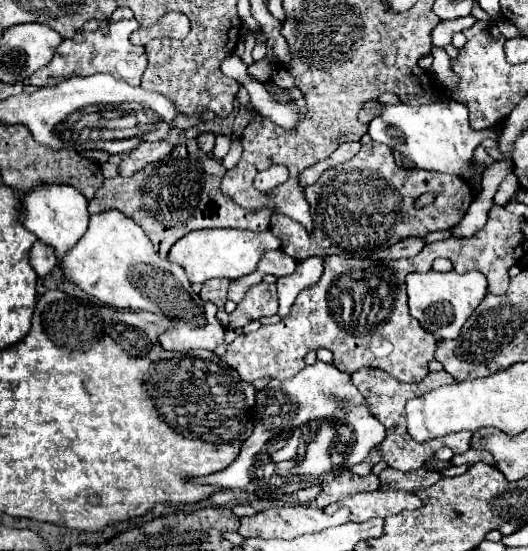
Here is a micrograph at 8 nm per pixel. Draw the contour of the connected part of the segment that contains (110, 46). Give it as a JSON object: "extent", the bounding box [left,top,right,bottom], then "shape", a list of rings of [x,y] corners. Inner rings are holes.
{"extent":[26,19,148,87],"shape":[[[136,19],[130,21],[108,21],[108,31],[92,31],[92,33],[76,33],[72,39],[64,39],[52,61],[46,67],[40,67],[32,77],[26,79],[26,83],[36,87],[46,87],[58,83],[62,77],[74,77],[74,75],[94,75],[94,73],[110,73],[118,79],[128,81],[130,85],[140,85],[142,73],[148,65],[144,47],[136,47],[130,43],[132,31],[138,29]]]}

